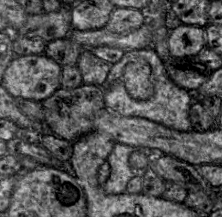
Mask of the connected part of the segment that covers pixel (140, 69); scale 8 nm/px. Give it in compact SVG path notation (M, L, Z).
M137 58L126 64L122 82L128 95L134 100L148 100L154 94L152 69L144 58Z

